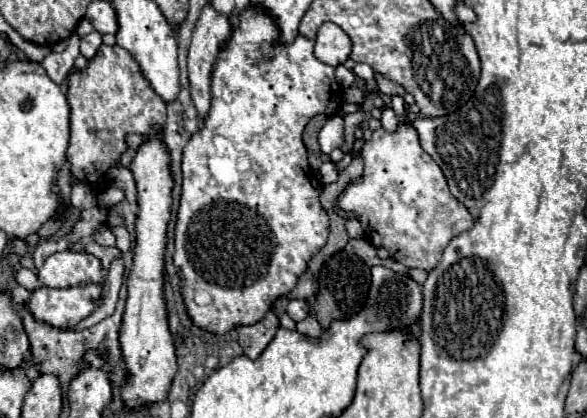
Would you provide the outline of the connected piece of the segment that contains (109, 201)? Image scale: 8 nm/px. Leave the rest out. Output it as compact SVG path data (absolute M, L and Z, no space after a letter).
M107 187L103 193L97 195L97 203L99 203L101 207L107 207L107 209L111 209L111 207L117 205L117 203L121 203L123 199L125 199L125 193L123 193L123 189L119 189L119 187Z

